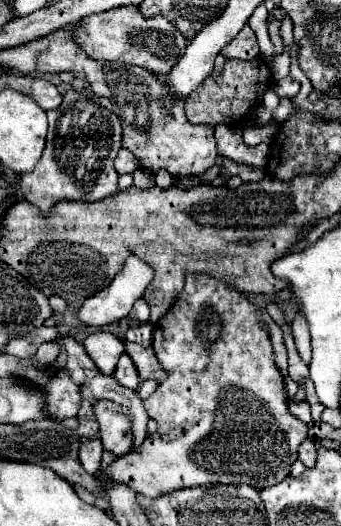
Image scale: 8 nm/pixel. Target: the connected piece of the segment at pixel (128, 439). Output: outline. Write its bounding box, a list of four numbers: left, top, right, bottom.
[94,401,132,455]

